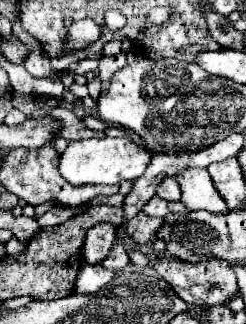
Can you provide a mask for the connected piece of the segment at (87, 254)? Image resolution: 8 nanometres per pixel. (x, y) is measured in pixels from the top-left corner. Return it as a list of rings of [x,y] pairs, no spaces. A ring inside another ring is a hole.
[[[97,223],[97,227],[91,227],[85,235],[85,247],[83,257],[87,263],[99,263],[107,257],[109,249],[115,241],[115,227],[111,223]]]

